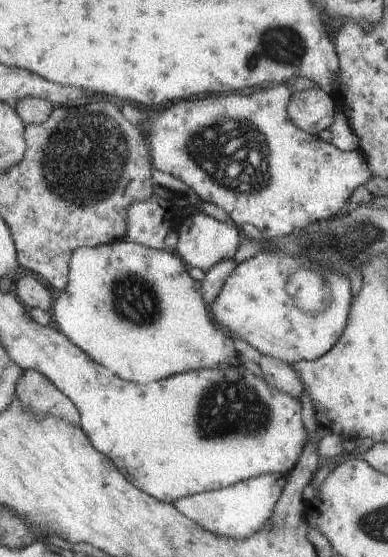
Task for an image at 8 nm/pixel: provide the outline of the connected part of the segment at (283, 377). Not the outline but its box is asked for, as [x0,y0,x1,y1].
[258,355,304,402]

